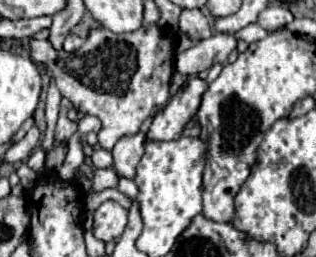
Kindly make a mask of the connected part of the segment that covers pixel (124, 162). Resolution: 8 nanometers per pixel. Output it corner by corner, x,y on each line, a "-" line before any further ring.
134,133
134,135
126,135
122,137
114,149
114,169
116,173
124,173
124,177
134,177
136,165
140,161
140,157
144,155
144,143
146,143
146,135
144,133

